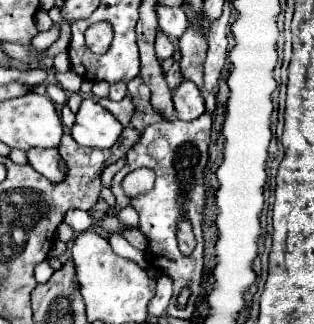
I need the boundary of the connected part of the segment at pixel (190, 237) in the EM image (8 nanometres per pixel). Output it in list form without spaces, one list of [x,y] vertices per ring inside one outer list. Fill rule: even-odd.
[[[182,221],[180,223],[180,229],[178,229],[178,247],[184,255],[190,255],[196,247],[196,239],[194,239],[194,233],[192,233],[192,227],[188,221]]]

